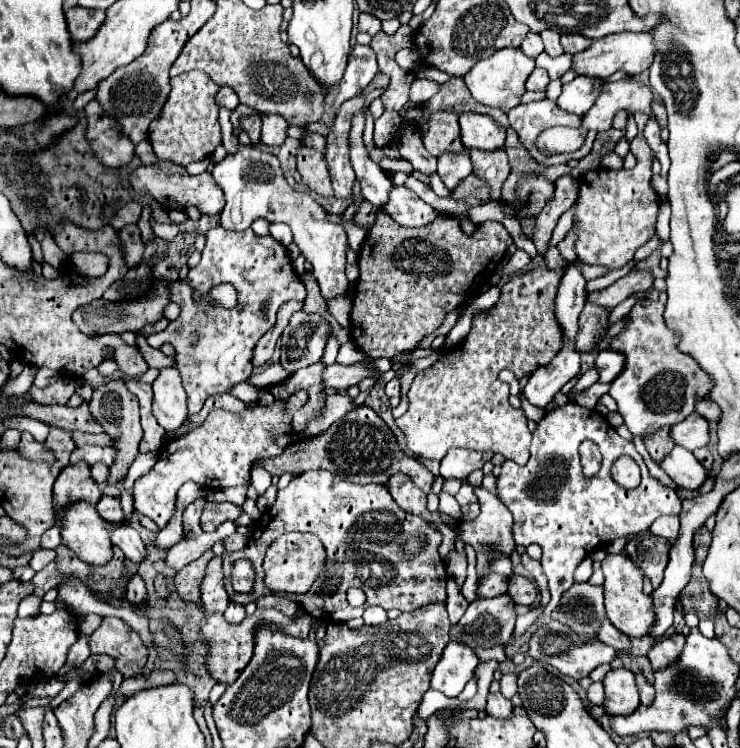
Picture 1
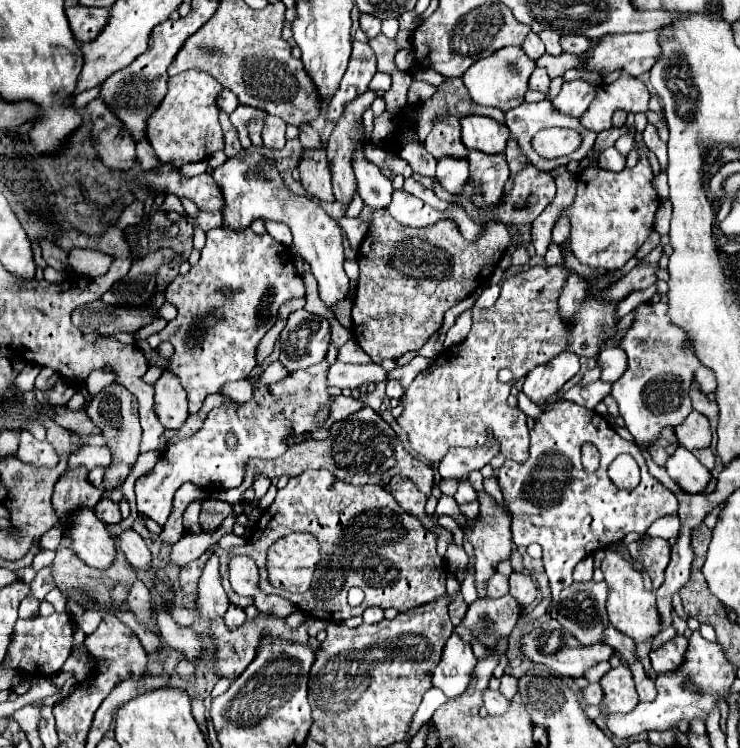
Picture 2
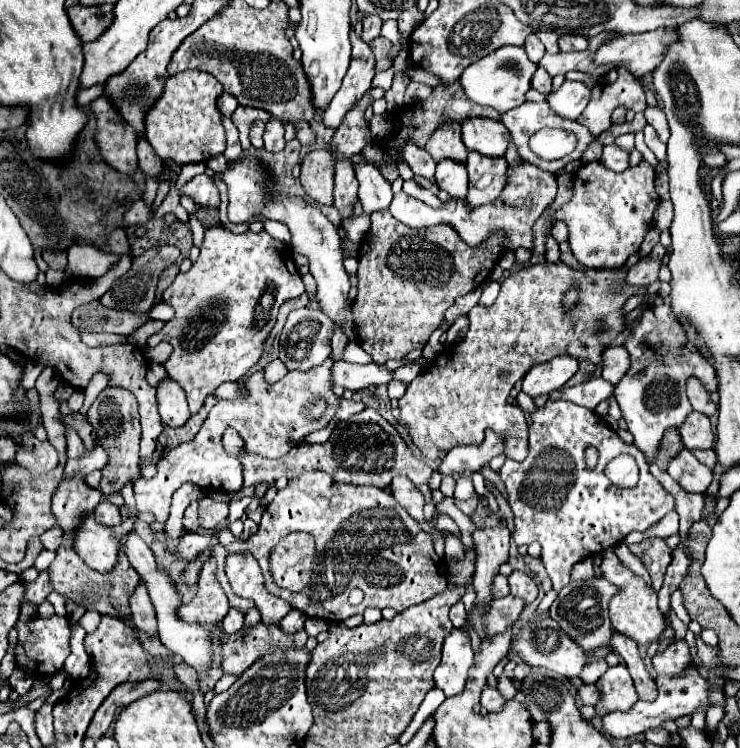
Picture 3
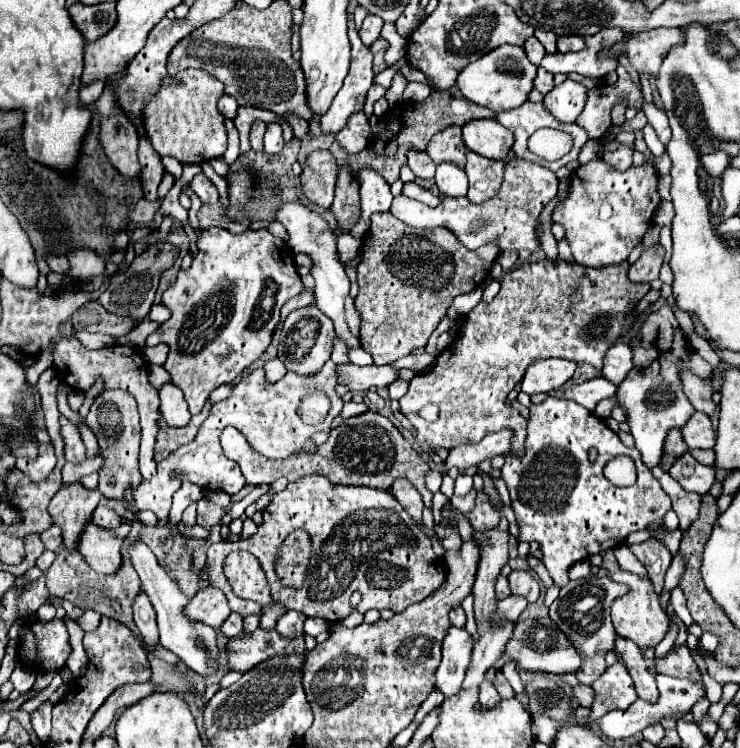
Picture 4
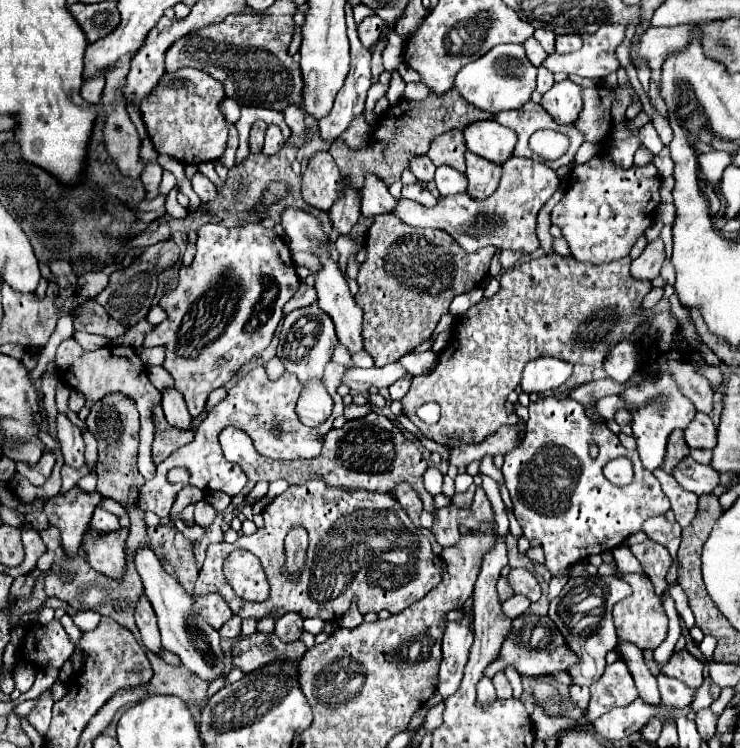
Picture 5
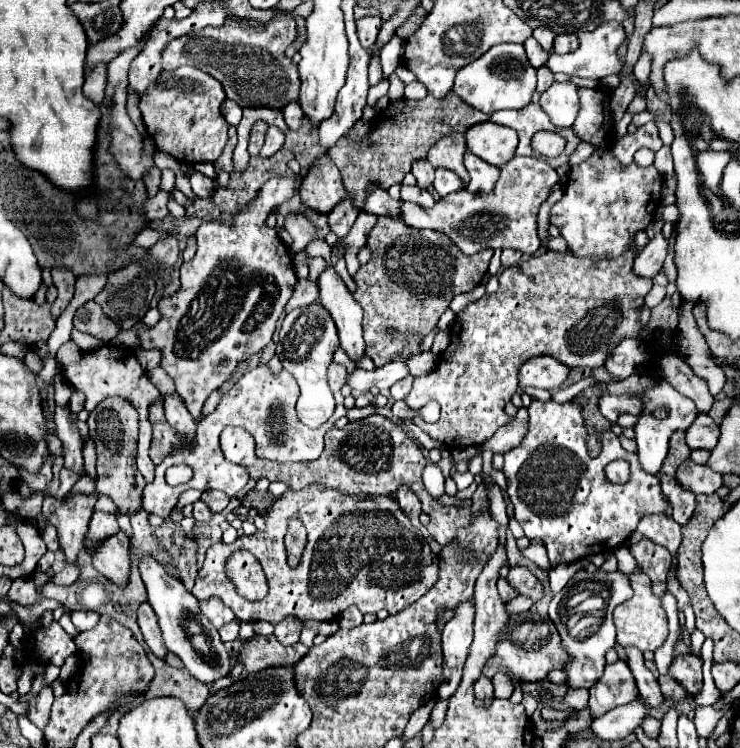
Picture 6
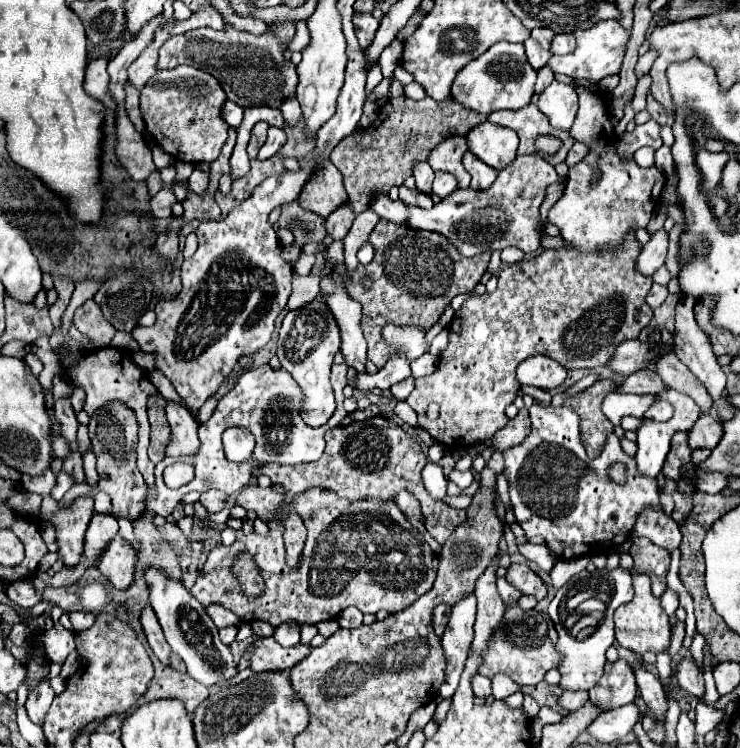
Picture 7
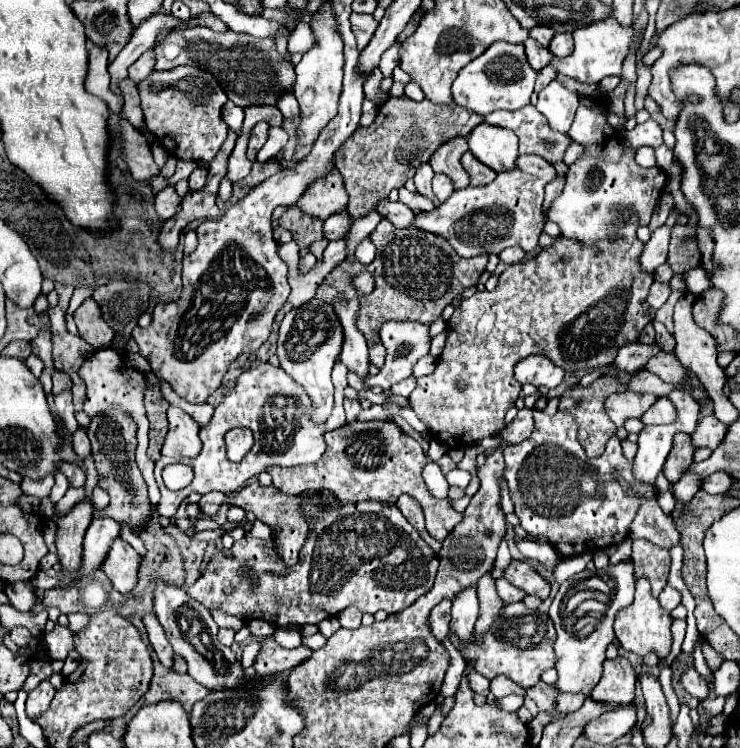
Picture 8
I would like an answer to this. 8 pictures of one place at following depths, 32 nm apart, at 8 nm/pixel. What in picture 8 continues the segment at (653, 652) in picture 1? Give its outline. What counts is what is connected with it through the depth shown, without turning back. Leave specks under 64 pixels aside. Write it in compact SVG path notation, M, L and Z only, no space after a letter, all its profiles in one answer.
M694 664L684 666L684 672L682 672L682 676L680 676L680 682L682 682L684 690L686 690L688 694L692 694L694 698L698 698L698 700L704 700L704 698L708 696L706 680L696 672Z

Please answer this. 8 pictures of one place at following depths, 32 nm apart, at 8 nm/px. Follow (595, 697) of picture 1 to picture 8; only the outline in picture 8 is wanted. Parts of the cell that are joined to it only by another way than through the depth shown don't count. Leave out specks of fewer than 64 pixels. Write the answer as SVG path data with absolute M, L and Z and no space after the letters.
M558 694L556 696L556 710L560 714L574 712L574 710L578 710L584 704L586 698L588 698L586 694Z

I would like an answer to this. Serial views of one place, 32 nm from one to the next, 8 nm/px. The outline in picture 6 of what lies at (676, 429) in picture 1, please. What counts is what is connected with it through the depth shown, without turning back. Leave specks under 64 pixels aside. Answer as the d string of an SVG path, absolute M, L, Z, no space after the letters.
M698 414L694 424L690 426L690 430L686 430L686 442L692 450L694 448L712 450L718 442L718 436L720 436L720 430L708 414Z

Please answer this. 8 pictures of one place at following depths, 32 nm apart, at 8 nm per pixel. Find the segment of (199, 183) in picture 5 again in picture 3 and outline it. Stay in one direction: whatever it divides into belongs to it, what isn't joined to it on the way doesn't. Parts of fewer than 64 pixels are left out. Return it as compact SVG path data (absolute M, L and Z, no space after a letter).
M206 174L194 176L180 188L180 194L192 198L200 208L218 208L220 206L220 192L214 180Z

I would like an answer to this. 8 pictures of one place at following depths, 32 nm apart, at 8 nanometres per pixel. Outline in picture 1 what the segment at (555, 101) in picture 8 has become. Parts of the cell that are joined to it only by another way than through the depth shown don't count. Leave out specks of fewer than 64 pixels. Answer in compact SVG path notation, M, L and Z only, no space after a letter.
M574 78L570 84L562 86L562 94L558 96L556 104L562 110L570 110L574 114L584 116L586 110L590 110L590 106L594 106L594 102L598 100L598 94L602 92L602 86L606 84L606 80L596 80L596 78Z

